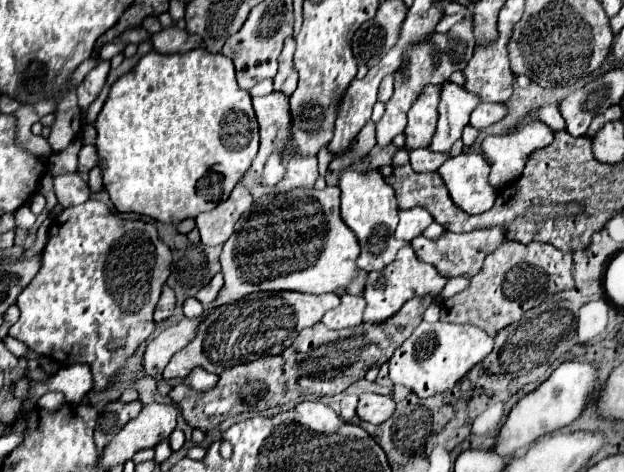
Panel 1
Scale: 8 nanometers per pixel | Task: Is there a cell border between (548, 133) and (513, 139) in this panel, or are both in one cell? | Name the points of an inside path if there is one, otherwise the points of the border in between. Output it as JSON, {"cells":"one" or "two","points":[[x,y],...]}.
{"cells":"one","points":[[530,131]]}

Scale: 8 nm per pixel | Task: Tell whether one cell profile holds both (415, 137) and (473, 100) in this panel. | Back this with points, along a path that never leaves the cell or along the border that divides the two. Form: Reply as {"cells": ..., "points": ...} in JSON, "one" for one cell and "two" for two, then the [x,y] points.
{"cells":"two","points":[[429,148],[430,144],[432,143],[434,134],[437,132],[437,123],[439,120],[438,106],[440,103],[441,86]]}

